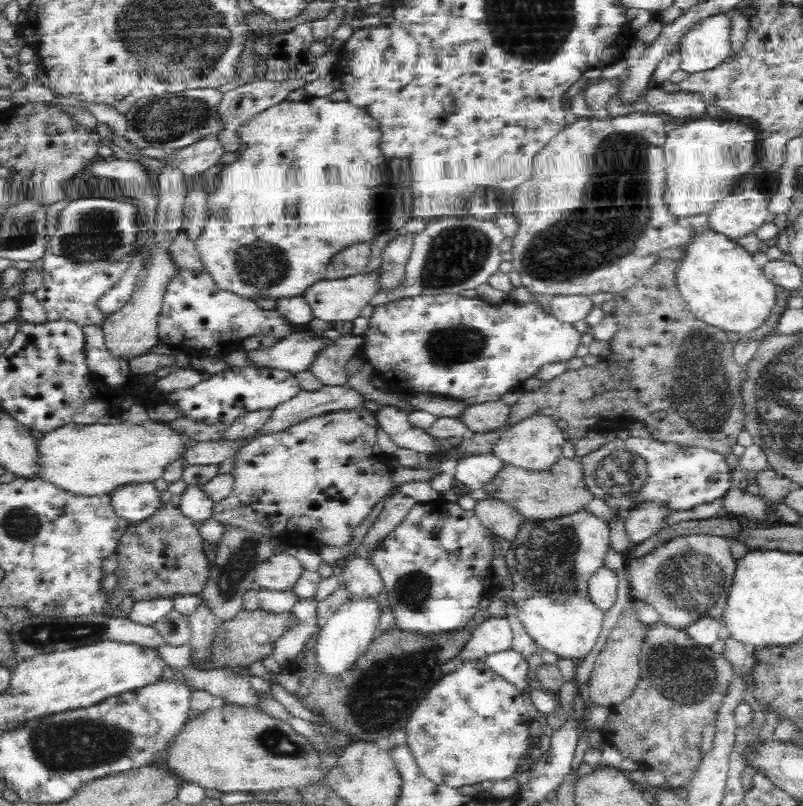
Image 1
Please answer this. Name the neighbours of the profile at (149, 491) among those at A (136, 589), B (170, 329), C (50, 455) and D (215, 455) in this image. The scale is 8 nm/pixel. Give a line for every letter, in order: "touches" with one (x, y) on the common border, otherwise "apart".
A: touches (147, 518)
B: apart
C: touches (129, 484)
D: apart

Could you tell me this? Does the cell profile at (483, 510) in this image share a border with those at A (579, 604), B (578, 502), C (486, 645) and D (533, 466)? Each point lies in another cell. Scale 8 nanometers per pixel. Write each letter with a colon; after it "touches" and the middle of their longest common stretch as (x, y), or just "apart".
A: touches (518, 531)
B: touches (505, 503)
C: apart
D: apart

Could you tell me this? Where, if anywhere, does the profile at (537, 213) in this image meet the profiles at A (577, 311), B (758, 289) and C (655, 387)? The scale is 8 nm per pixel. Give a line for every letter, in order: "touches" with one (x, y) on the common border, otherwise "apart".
A: touches (567, 294)
B: touches (693, 238)
C: touches (637, 280)

